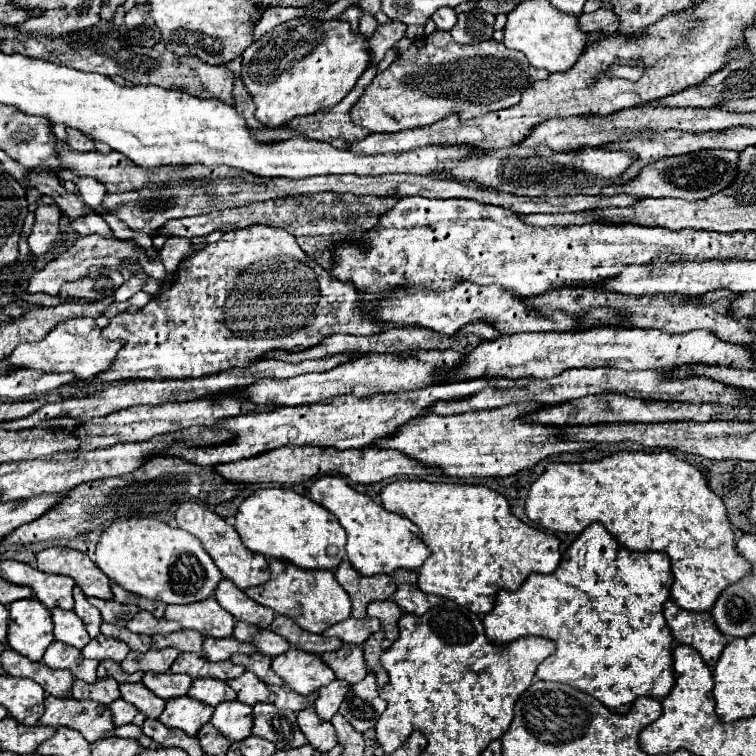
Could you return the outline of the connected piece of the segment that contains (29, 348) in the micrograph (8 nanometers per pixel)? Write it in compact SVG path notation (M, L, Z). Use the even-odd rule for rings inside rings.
M72 318L58 324L44 340L34 344L20 344L12 352L12 356L8 356L8 360L22 368L32 368L40 372L74 372L78 380L90 380L112 366L112 360L116 358L120 346L124 346L124 340L102 338L94 318Z

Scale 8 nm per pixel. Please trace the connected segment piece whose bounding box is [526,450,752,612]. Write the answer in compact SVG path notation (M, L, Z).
M662 450L662 452L616 452L608 458L602 458L598 462L584 462L584 464L550 464L546 468L546 472L530 486L530 492L528 492L528 500L526 500L526 516L550 530L550 532L574 532L574 534L580 534L584 528L588 528L592 522L600 522L604 524L604 528L628 550L634 550L634 552L666 552L672 560L672 574L674 574L674 584L672 584L672 598L678 606L682 606L684 610L696 610L696 612L706 612L714 606L714 602L718 600L718 596L728 588L732 586L734 582L742 580L744 576L748 576L752 572L750 568L750 562L744 560L738 552L736 552L736 546L734 546L734 532L732 532L732 524L726 516L726 506L722 502L720 496L716 496L710 486L708 486L708 480L700 474L700 470L696 470L692 464L684 462L684 460L678 460L672 452L668 450Z

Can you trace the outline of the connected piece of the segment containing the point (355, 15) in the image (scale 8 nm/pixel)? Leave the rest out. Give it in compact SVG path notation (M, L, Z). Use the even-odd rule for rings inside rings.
M350 6L348 10L344 10L344 12L342 12L340 20L346 20L346 22L350 22L352 30L356 30L356 28L358 28L358 20L360 20L360 14L362 14L360 6Z

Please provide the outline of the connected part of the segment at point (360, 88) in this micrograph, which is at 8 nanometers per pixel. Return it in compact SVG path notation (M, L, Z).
M372 64L362 74L356 88L342 102L338 102L336 106L332 106L328 110L318 110L316 114L308 114L308 118L294 118L292 122L288 122L288 126L292 130L298 130L300 134L328 142L336 148L346 148L348 142L364 140L370 132L352 124L350 108L364 94L364 88L372 82L374 74L376 74L376 64Z

